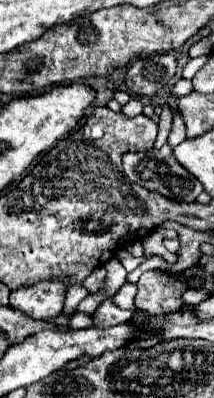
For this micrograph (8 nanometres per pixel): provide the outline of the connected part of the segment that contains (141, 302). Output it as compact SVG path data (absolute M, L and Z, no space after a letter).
M149 270L147 274L143 274L137 286L139 286L139 294L135 298L135 306L139 310L159 316L159 314L175 312L183 306L179 296L181 292L187 290L187 284L181 284L181 282L171 284L167 276L157 276L155 270Z

